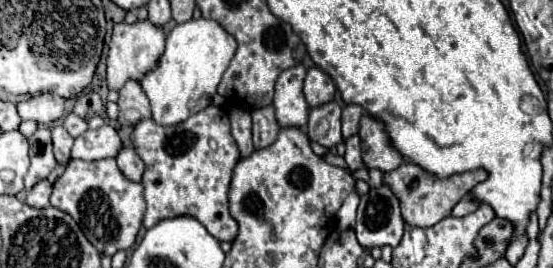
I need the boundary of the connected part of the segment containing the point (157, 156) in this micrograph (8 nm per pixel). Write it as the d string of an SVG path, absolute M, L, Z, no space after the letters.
M209 105L197 115L191 115L187 121L171 127L163 127L153 119L145 119L133 127L131 141L137 155L145 163L143 195L147 201L147 211L143 225L147 229L163 219L189 215L195 217L215 239L235 239L237 223L229 215L227 191L233 167L241 157L231 135L229 117L221 109Z

